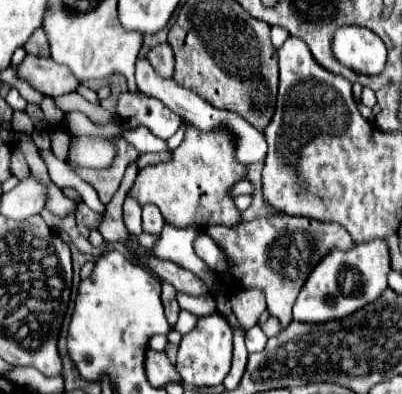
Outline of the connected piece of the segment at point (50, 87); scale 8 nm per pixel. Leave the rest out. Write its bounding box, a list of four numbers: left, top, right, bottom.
[16,55,78,97]

